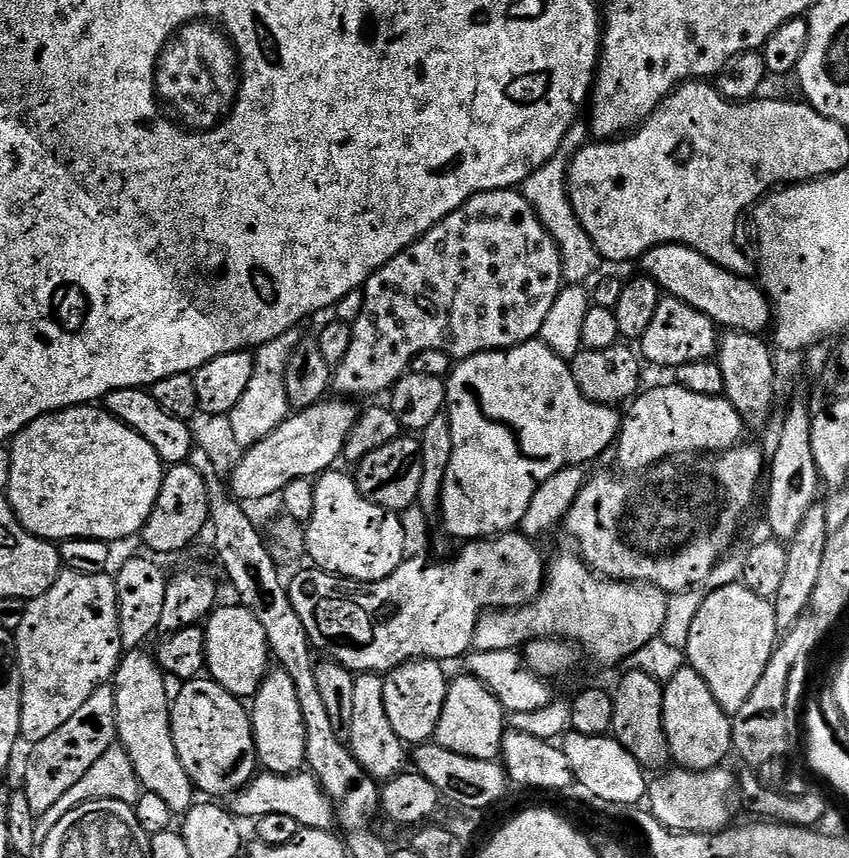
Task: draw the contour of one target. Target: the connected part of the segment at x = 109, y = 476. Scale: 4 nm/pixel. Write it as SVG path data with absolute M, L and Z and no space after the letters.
M81 406L78 408L63 408L60 412L52 412L49 416L38 418L30 422L30 426L23 428L17 436L10 441L12 457L10 458L10 486L6 493L8 503L11 504L14 514L22 522L22 526L35 536L41 536L43 540L63 542L65 540L76 540L78 538L90 538L91 540L124 540L127 536L143 533L144 524L150 518L154 510L154 502L158 502L158 494L162 490L162 482L166 465L160 461L154 446L146 442L130 426L126 426L117 416L111 416L100 406Z

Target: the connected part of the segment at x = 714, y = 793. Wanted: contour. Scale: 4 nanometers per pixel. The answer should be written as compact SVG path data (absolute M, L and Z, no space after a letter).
M676 766L671 770L659 773L649 783L646 804L651 811L652 817L672 832L723 832L725 828L733 823L732 792L734 796L737 788L737 773L732 773L728 766L708 768L705 772L693 772L691 768Z

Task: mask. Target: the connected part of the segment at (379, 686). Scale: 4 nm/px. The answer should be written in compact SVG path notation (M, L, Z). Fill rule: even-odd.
M361 672L355 679L354 710L350 738L346 743L366 774L370 774L378 782L393 780L405 771L410 756L404 741L398 738L398 734L394 734L394 726L390 726L390 718L386 715L386 701L382 698L384 676L374 672Z

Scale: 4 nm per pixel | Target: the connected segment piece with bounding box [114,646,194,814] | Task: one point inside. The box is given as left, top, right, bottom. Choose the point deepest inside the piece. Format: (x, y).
(144, 713)

